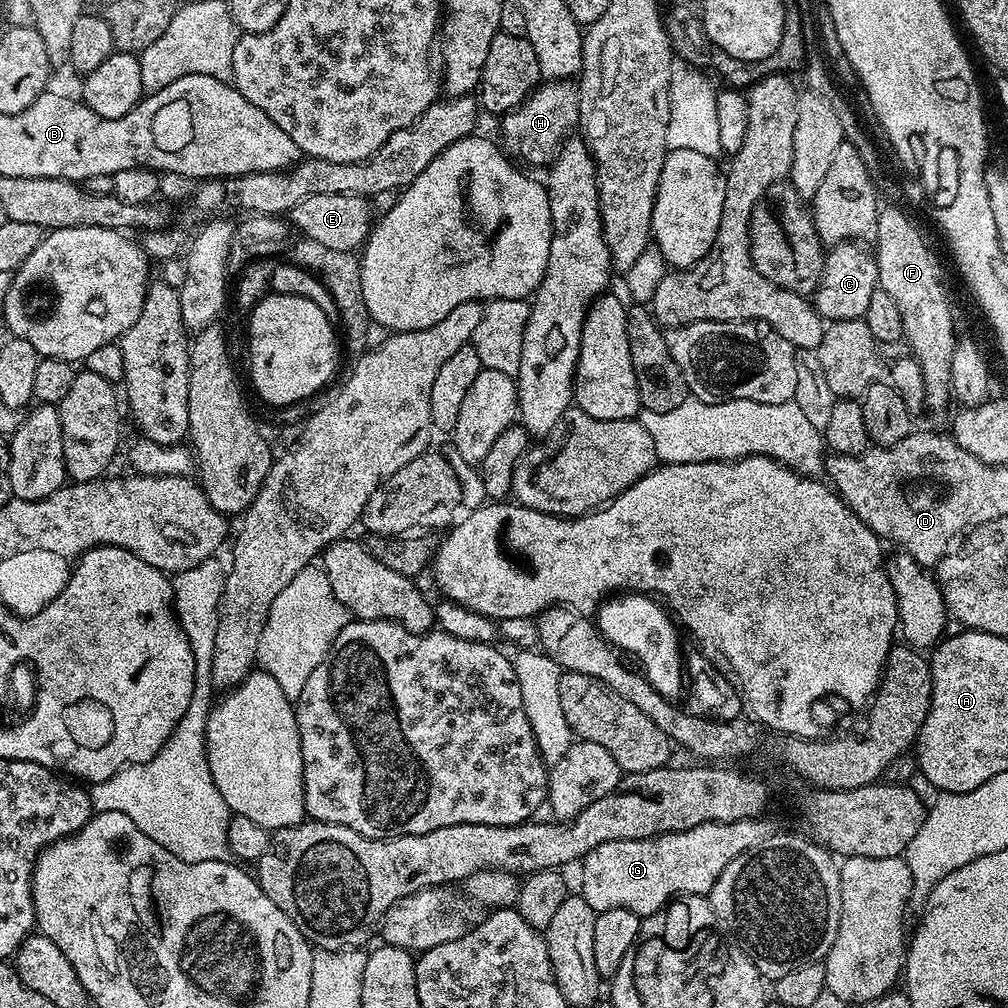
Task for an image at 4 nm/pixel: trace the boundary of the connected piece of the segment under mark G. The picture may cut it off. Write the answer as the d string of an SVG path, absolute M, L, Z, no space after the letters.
M755 819L729 824L703 824L694 826L694 830L666 832L662 836L651 836L648 840L607 840L584 857L579 891L596 913L625 908L641 918L661 911L669 901L681 894L704 896L712 891L718 874L730 866L734 857L750 850L765 835L760 823L759 819Z

